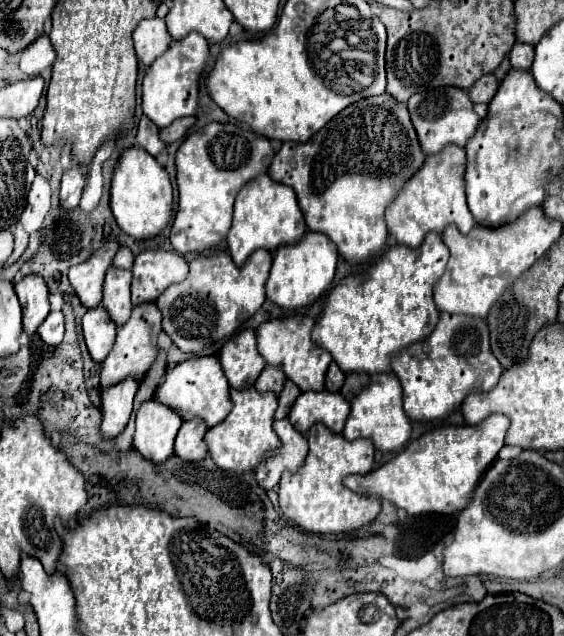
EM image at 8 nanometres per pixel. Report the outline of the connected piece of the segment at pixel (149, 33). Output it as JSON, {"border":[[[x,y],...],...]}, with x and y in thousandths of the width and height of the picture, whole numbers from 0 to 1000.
{"border":[[[285,28],[254,31],[236,50],[236,66],[239,66],[243,91],[257,104],[268,104],[275,91],[282,91],[303,69],[303,57],[293,44],[293,31]]]}

